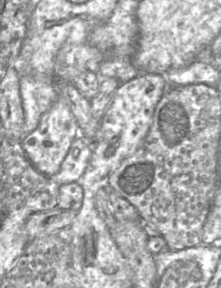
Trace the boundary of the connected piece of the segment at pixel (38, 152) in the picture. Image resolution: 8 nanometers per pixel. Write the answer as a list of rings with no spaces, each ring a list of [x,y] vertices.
[[[59,96],[51,108],[41,116],[37,128],[24,135],[21,144],[34,167],[46,176],[53,176],[59,171],[77,134],[79,134],[78,123],[66,101]]]

